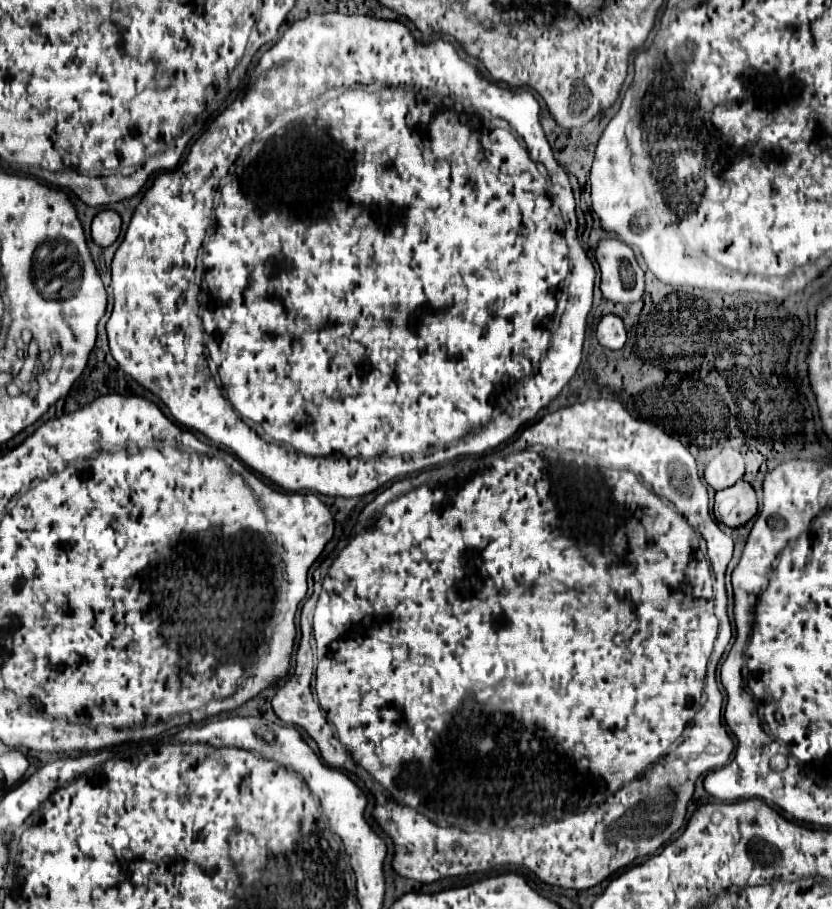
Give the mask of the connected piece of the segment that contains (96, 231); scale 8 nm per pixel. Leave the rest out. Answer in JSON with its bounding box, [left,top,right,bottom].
[91,209,121,247]

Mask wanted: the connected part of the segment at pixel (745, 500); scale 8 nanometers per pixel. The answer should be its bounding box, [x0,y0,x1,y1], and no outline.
[713,479,757,527]

